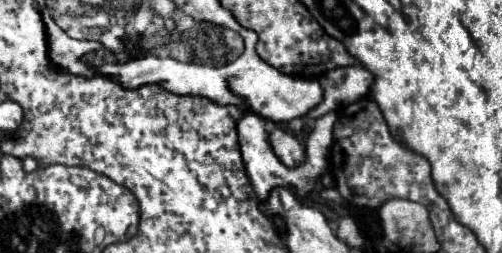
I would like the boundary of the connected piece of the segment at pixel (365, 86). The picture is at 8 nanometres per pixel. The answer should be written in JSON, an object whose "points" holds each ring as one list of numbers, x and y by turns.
{"points":[[361,65,337,67,333,71,327,71,319,81,325,91,325,97,317,109,309,111,309,115,307,115,309,119,323,117,325,113,329,113,333,109,341,109,341,107,365,97,373,83,373,73,369,73]]}

